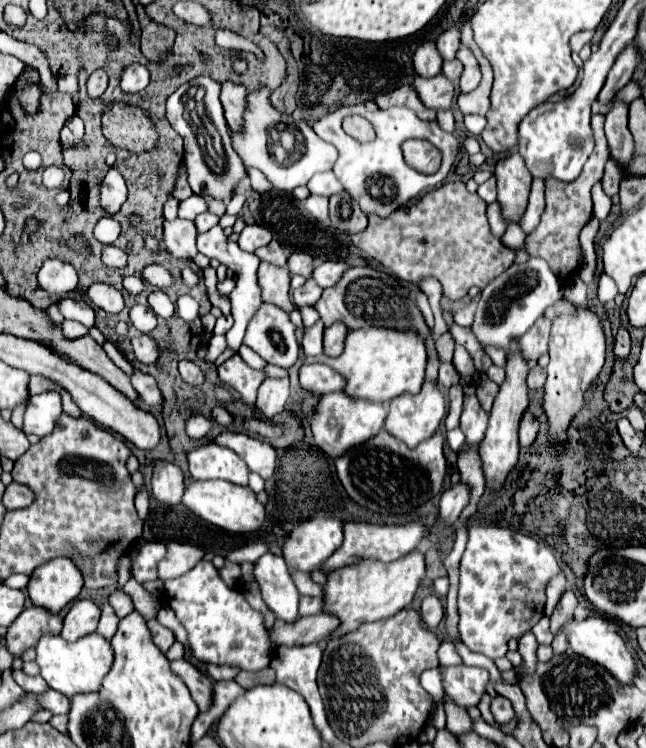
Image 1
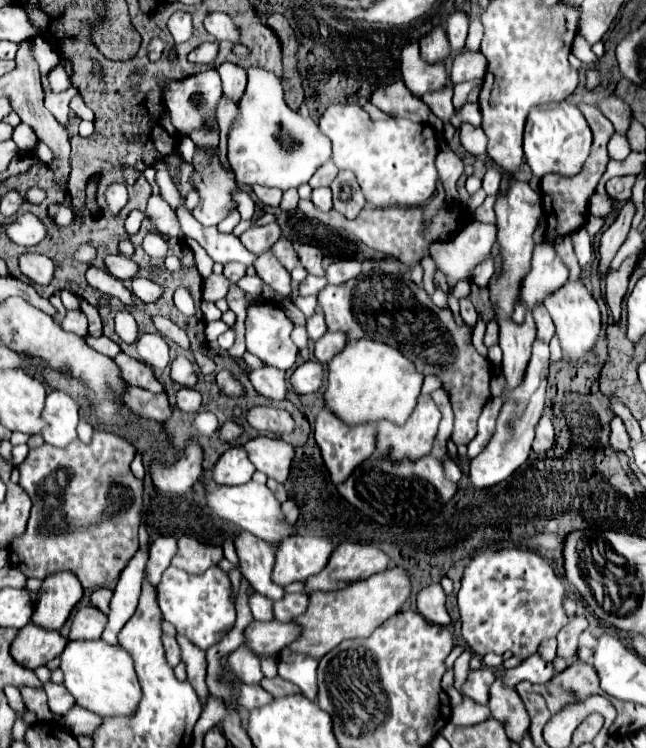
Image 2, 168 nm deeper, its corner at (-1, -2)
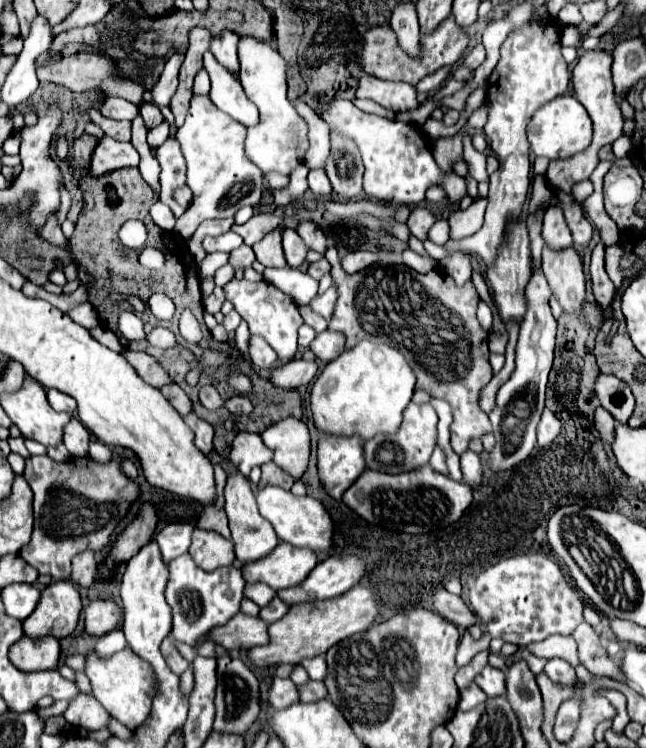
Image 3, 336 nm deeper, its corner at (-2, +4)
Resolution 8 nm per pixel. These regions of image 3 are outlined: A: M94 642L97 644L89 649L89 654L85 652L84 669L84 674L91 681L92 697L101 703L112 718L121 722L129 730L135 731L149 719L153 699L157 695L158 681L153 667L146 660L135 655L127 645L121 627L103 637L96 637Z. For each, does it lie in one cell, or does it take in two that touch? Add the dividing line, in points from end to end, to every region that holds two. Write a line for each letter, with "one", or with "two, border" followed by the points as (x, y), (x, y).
A: two, border (128, 645), (107, 658), (98, 657), (92, 648)

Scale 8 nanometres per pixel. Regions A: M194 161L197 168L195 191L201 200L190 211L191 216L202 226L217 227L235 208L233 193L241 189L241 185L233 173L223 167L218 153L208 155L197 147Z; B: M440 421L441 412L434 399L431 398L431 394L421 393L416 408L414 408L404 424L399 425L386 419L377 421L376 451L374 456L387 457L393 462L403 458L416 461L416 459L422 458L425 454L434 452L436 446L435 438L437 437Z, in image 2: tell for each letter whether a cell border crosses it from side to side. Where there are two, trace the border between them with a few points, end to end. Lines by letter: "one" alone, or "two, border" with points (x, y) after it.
A: one
B: one

